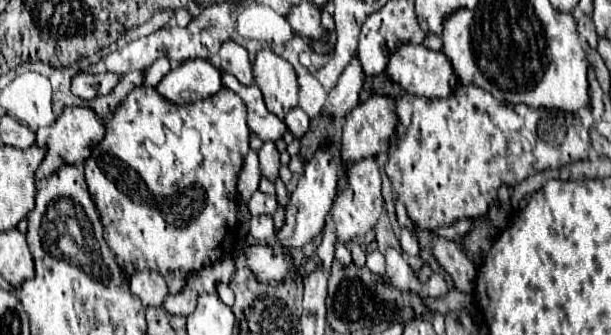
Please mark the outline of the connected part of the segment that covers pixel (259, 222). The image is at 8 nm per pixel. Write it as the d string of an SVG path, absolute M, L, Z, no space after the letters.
M253 216L249 234L259 242L269 242L275 236L275 228L273 228L271 216Z

